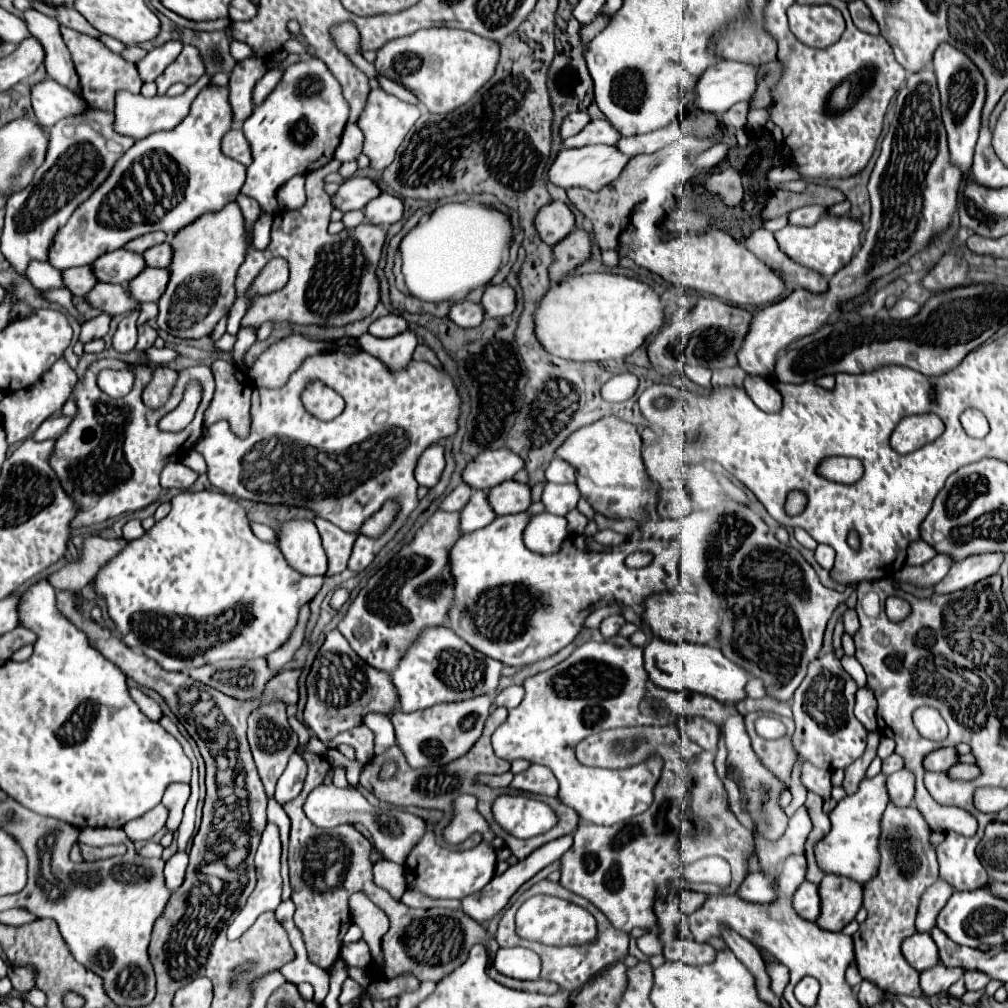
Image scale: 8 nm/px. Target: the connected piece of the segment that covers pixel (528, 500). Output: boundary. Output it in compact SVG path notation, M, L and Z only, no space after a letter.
M508 480L488 492L488 502L498 516L526 512L532 504L532 490L528 484Z

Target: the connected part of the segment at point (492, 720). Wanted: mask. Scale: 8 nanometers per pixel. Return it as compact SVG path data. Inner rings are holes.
M496 708L490 718L486 720L486 726L484 726L484 732L482 732L482 738L478 738L478 742L462 756L462 758L456 758L454 762L450 762L450 766L428 766L426 770L414 770L408 762L406 762L406 756L400 754L400 748L394 744L392 748L388 748L384 754L378 754L374 756L364 768L362 768L362 774L360 774L360 784L370 790L372 794L394 794L394 806L420 806L420 808L438 808L438 810L444 810L444 816L437 822L435 828L436 842L442 842L442 831L448 825L448 819L451 818L452 810L454 810L454 800L462 794L474 794L478 798L477 810L490 824L490 828L496 834L505 841L506 847L508 847L512 854L518 859L523 860L529 854L532 854L536 848L540 848L542 844L550 842L550 840L556 840L560 836L566 836L566 834L572 834L578 824L580 824L580 818L578 818L578 812L570 810L570 806L562 806L562 802L557 797L537 796L537 798L543 802L548 802L560 816L560 822L546 834L540 834L540 836L534 836L526 840L518 839L513 835L504 831L493 819L492 816L492 804L493 800L501 793L517 794L520 795L521 791L507 788L491 788L488 785L478 784L478 776L480 774L488 774L488 776L496 776L496 774L504 774L510 770L510 762L498 758L490 746L490 736L492 732L496 730L496 726L500 726L506 718L508 710L506 708ZM386 758L398 758L400 762L400 768L398 768L398 774L388 780L388 782L382 782L378 780L378 770L380 766L386 762Z

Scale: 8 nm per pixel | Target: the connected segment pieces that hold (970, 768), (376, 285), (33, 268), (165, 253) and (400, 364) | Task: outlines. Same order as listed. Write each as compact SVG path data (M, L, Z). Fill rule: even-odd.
M956 764L948 770L950 776L962 778L962 780L974 780L978 776L978 766L976 764Z
M330 160L326 166L314 170L306 176L306 204L300 210L280 210L274 216L272 240L264 250L250 248L244 264L238 268L236 276L236 296L244 296L256 276L272 258L284 258L290 266L290 280L282 290L254 296L242 318L242 324L260 326L264 320L274 322L298 322L298 324L328 324L344 326L354 320L370 316L380 302L380 282L376 276L378 262L382 258L382 248L386 242L386 228L364 224L354 230L344 230L342 234L328 234L330 214L334 210L332 198L324 190L324 178L338 172L342 162ZM300 214L300 216L290 216Z
M30 262L28 266L28 278L32 286L40 290L52 290L52 288L66 288L62 282L62 272L54 270L48 262Z
M162 242L158 246L148 248L142 256L144 256L146 264L152 266L152 268L168 268L170 266L170 258L174 256L174 252L170 250L168 242Z
M408 328L402 334L394 336L394 338L374 338L372 334L362 334L358 340L362 350L370 352L372 356L380 358L386 366L390 366L392 370L400 370L404 368L410 360L412 360L412 352L416 348L416 334Z

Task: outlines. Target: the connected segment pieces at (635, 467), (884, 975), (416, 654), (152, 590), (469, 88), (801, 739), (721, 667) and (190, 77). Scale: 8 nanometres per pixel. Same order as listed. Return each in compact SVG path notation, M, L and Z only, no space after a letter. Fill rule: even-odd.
M602 418L590 426L584 426L568 436L558 448L558 458L570 462L578 472L578 488L582 498L606 518L630 518L638 524L648 522L642 518L642 506L658 508L658 496L652 496L656 486L646 474L642 462L642 438L638 428L620 418Z
M888 804L884 810L878 838L880 866L876 876L864 884L864 908L868 910L868 918L864 920L864 926L860 924L858 934L852 938L860 976L890 994L926 996L918 986L920 972L906 962L900 946L908 936L916 934L914 918L918 914L918 902L926 888L938 880L938 856L930 836L930 824L922 818L916 806L902 808Z
M440 626L428 628L420 634L418 642L406 652L392 678L396 676L400 710L414 712L442 702L460 702L464 698L476 698L478 694L494 694L502 668L502 662L480 654L462 642L462 638L458 638L450 628Z
M180 492L176 498L172 498L172 510L170 514L156 522L154 528L150 528L142 538L128 542L128 546L122 550L122 554L118 554L116 558L112 558L112 562L108 562L98 574L96 574L96 590L98 594L102 594L108 602L108 614L110 618L116 622L116 626L120 630L124 630L124 642L130 642L130 648L140 648L146 656L154 658L164 670L174 670L174 672L188 672L190 668L198 668L204 664L212 664L218 660L232 660L232 658L242 658L242 660L254 660L258 656L268 656L270 652L278 650L294 632L296 624L298 624L298 612L302 608L302 604L308 604L314 600L314 596L320 592L322 588L322 576L302 576L298 574L282 556L282 552L278 548L274 548L274 544L270 542L262 542L254 536L252 528L250 528L250 520L246 518L246 512L242 510L242 506L232 500L230 496L222 494L222 492Z
M428 28L418 30L412 36L396 38L378 50L374 62L376 70L406 86L416 98L436 114L444 114L464 106L474 94L494 76L500 58L500 44L490 42L478 34L456 28Z
M834 652L820 654L810 662L808 674L796 688L792 698L792 712L796 732L792 736L794 748L818 768L836 770L848 768L856 758L864 754L868 730L854 716L854 694L858 686L852 676L842 668Z
M652 634L648 646L644 648L644 660L648 676L654 684L668 690L692 690L706 696L716 698L718 702L732 702L738 704L746 698L746 682L748 674L738 664L730 662L718 646L710 644L692 644L692 642L666 642Z
M186 44L184 50L180 52L180 56L156 78L158 94L162 96L176 82L192 86L192 84L198 82L198 78L204 72L206 72L206 64L204 64L204 58L202 58L200 50L192 44Z

